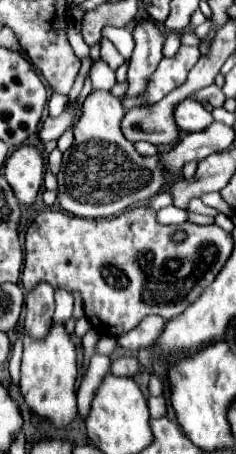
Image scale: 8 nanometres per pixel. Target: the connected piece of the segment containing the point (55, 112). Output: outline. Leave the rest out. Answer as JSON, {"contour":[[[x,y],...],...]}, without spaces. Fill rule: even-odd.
{"contour":[[[53,93],[48,102],[49,116],[56,117],[60,115],[67,102],[68,102],[67,95]]]}

